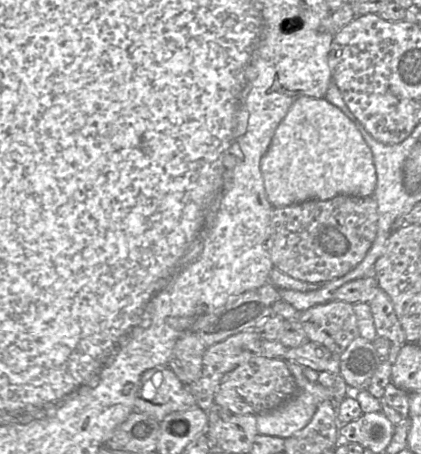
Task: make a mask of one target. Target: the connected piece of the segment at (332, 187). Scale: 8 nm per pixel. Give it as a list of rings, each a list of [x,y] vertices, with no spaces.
[[[302,96],[293,102],[261,159],[261,172],[274,207],[338,195],[373,196],[377,184],[370,147],[356,125],[325,97]]]

